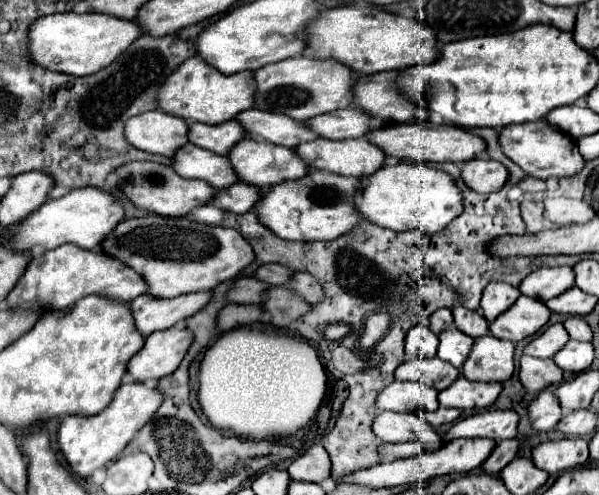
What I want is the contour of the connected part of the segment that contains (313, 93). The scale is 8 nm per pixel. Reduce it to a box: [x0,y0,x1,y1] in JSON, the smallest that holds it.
[254,55,352,121]

